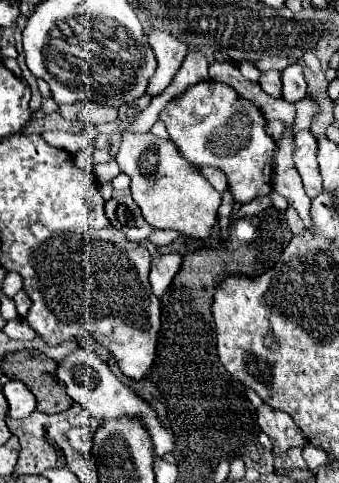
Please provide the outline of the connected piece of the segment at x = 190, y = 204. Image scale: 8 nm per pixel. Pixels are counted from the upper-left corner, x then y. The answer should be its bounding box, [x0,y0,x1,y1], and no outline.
[117,133,221,241]

